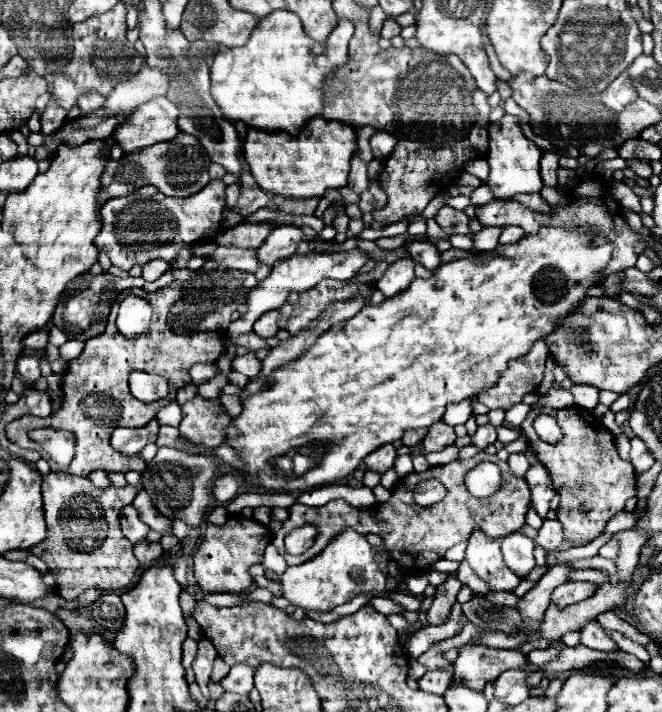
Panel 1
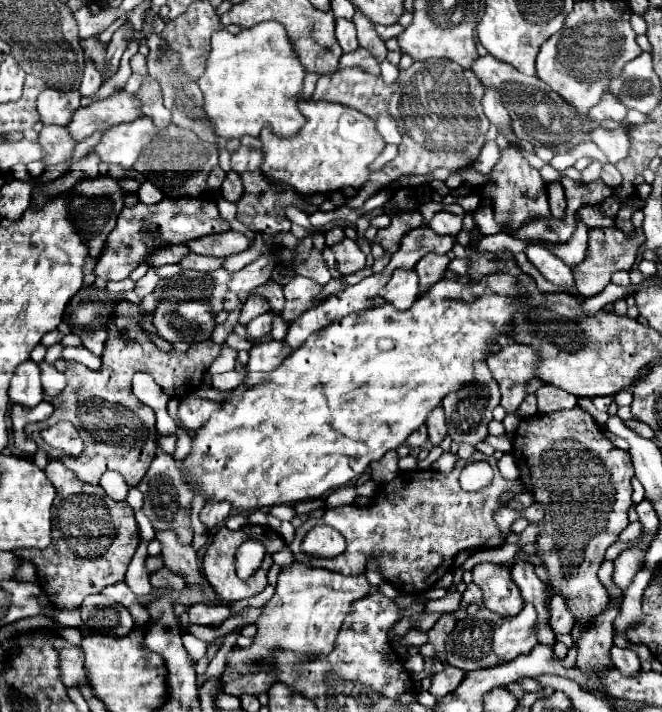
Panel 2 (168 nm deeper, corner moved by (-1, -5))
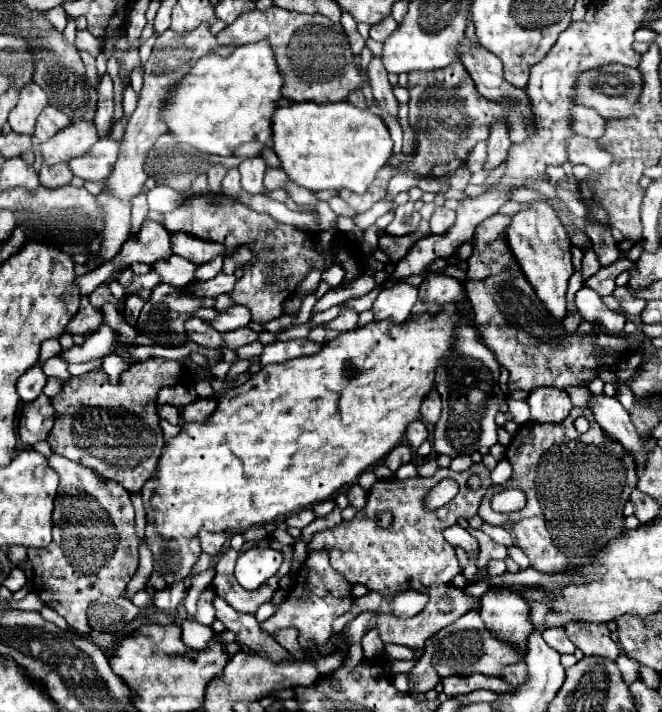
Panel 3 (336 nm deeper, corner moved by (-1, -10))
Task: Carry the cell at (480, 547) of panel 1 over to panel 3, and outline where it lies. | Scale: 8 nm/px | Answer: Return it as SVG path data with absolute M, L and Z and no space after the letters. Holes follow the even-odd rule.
M490 590L480 600L480 616L484 626L496 640L514 646L516 652L526 654L528 636L534 630L528 614L528 604L510 590Z

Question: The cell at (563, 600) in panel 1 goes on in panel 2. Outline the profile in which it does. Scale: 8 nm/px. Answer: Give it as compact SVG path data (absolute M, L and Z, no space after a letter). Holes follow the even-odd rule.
M552 595L550 599L550 627L554 633L570 633L574 627L574 615L564 595Z

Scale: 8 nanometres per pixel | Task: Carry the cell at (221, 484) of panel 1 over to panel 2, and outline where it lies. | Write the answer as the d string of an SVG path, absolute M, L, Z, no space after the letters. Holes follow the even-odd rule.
M208 501L204 505L204 509L200 511L200 521L208 527L208 529L214 529L218 527L220 523L224 523L226 517L230 517L234 509L230 507L228 501Z

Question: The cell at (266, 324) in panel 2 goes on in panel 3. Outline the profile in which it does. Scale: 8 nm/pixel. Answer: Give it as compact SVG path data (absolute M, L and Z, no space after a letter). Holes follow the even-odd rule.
M248 326L246 328L238 328L238 330L232 330L232 332L226 332L222 336L222 348L230 348L230 350L236 350L240 346L246 346L250 342L258 340L258 332L250 330Z

